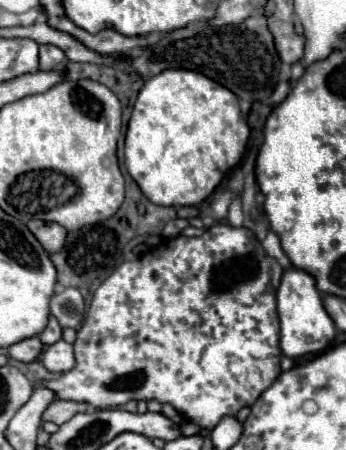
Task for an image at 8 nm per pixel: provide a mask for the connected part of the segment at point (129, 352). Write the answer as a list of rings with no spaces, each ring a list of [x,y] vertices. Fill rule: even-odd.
[[[216,222],[208,230],[204,230],[200,236],[176,236],[170,240],[164,240],[158,248],[150,250],[148,254],[122,262],[94,292],[90,310],[86,314],[86,320],[82,328],[78,330],[78,338],[74,342],[74,354],[76,354],[76,366],[70,372],[64,372],[62,376],[54,380],[44,380],[42,386],[52,390],[58,400],[74,400],[74,402],[86,402],[94,408],[116,408],[130,400],[158,400],[168,402],[186,416],[188,420],[196,422],[198,426],[212,430],[224,416],[236,416],[244,406],[252,406],[256,398],[278,378],[282,372],[280,368],[280,320],[276,312],[276,292],[270,292],[270,268],[274,264],[274,258],[270,258],[264,250],[254,246],[254,234],[248,228],[236,228],[226,222]]]

